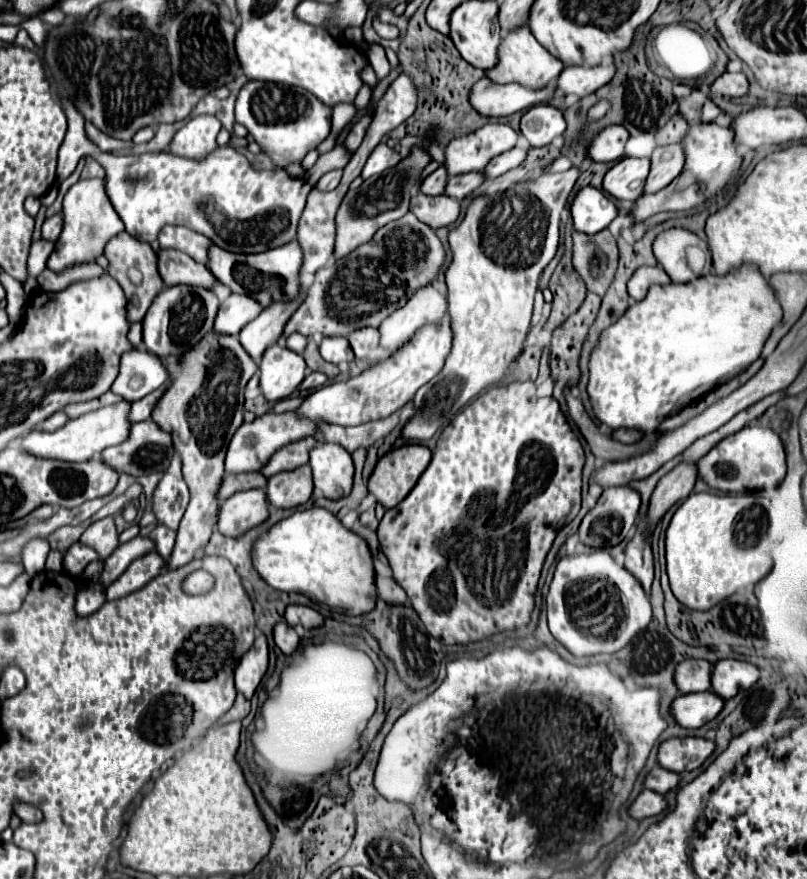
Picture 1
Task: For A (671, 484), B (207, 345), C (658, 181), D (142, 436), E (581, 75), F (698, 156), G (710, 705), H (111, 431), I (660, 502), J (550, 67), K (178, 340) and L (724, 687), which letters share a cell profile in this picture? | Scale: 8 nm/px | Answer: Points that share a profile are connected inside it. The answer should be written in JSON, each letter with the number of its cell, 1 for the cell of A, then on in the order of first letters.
{"A":1,"B":2,"C":3,"D":4,"E":5,"F":6,"G":7,"H":8,"I":1,"J":9,"K":10,"L":11}

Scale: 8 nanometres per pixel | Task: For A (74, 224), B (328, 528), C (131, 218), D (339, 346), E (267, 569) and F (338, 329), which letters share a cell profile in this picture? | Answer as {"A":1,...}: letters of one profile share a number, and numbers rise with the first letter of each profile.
{"A":1,"B":2,"C":3,"D":4,"E":2,"F":5}

